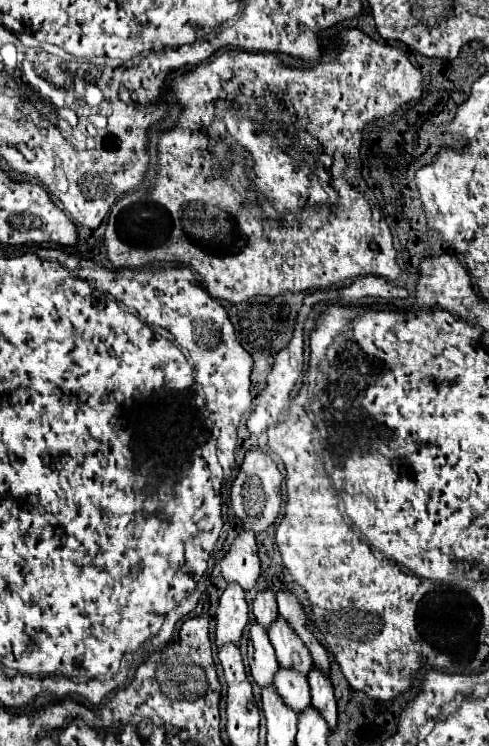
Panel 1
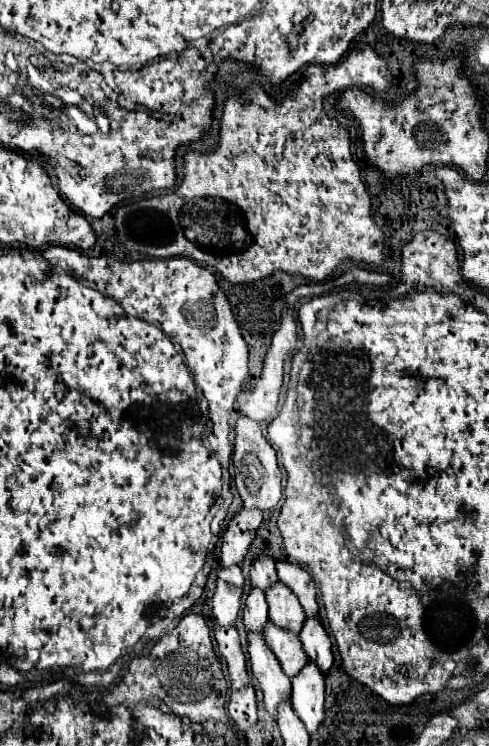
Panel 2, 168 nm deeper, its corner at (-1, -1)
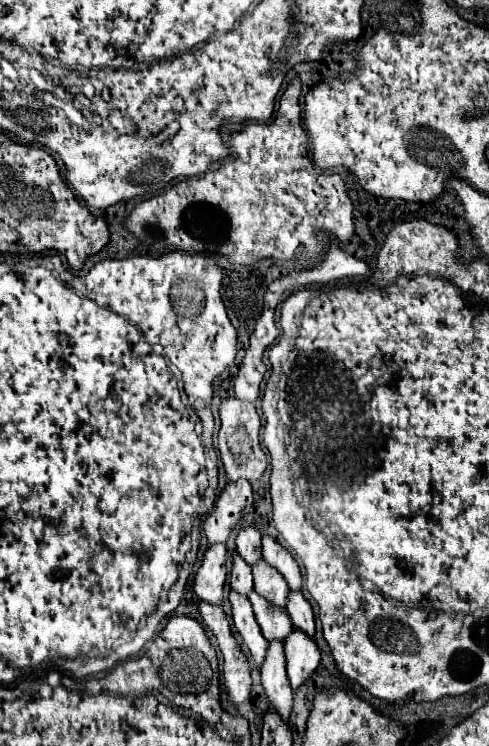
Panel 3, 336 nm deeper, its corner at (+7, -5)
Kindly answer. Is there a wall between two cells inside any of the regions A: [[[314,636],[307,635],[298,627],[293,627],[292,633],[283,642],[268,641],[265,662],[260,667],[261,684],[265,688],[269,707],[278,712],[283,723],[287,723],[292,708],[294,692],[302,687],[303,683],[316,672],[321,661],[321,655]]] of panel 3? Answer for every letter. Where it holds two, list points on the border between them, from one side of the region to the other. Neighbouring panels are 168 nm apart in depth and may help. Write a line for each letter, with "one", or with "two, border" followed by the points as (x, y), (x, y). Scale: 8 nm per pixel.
A: two, border (283, 642), (285, 672), (290, 687), (294, 691)

